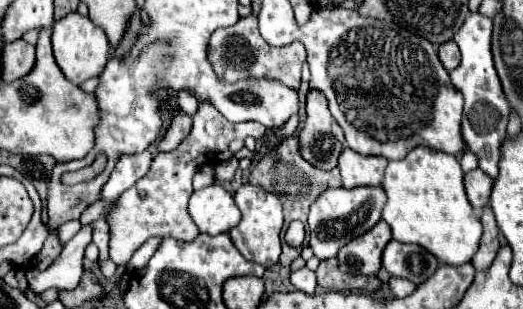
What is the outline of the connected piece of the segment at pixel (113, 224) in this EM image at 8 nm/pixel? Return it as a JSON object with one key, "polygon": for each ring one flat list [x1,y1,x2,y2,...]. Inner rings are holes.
{"polygon":[[200,103,193,116,190,135,168,153,158,153,152,161,148,175,144,175,134,187,124,191,118,203,108,213,106,221,110,225,110,259,116,265,126,265,134,251,144,245,150,237,174,237,180,241,194,241,198,237,198,227,190,219,186,205,192,195,192,177,198,165,208,163,208,157,230,159,230,143,244,141,246,137,260,139,266,133,266,127,260,123,230,123,224,119,210,103]]}

